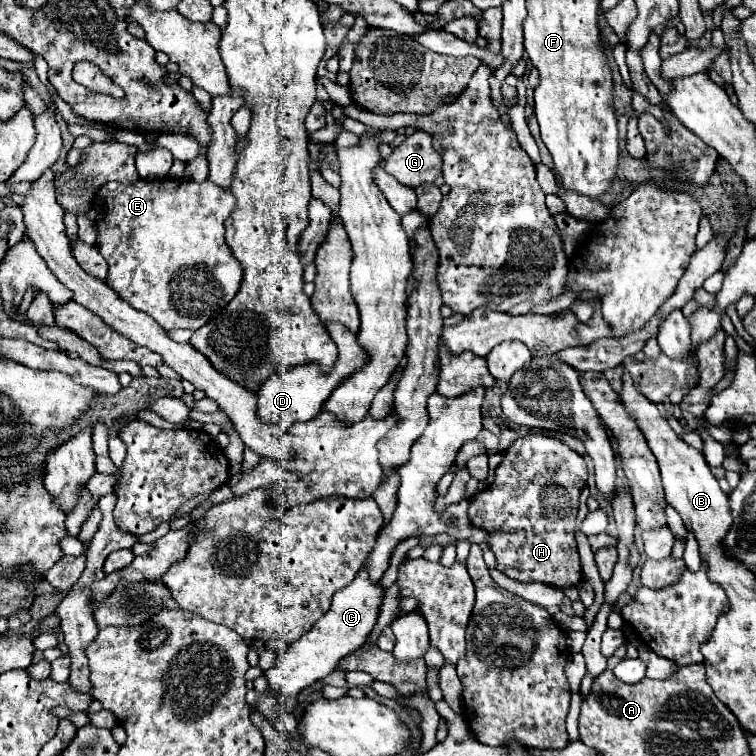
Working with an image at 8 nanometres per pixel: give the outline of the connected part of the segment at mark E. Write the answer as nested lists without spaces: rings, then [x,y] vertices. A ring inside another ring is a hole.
[[[162,178],[162,180],[136,180],[132,184],[122,184],[122,182],[108,182],[98,190],[98,202],[102,208],[96,208],[98,218],[96,218],[96,228],[98,228],[98,250],[108,262],[108,286],[116,290],[128,304],[132,304],[136,310],[142,310],[150,314],[164,330],[178,330],[178,328],[190,328],[198,330],[204,324],[210,322],[210,318],[218,316],[224,306],[230,302],[230,298],[236,294],[240,280],[242,280],[242,266],[234,258],[230,246],[224,240],[224,222],[234,210],[234,194],[230,190],[224,190],[216,186],[214,182],[196,182],[196,180],[186,180],[186,178]]]

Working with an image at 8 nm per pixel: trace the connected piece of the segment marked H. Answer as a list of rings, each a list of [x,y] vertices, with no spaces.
[[[530,432],[512,442],[496,468],[494,484],[488,490],[478,492],[470,500],[468,508],[472,524],[492,534],[488,544],[496,556],[496,568],[500,572],[520,582],[540,582],[554,588],[580,584],[582,566],[576,550],[574,526],[578,516],[578,498],[586,484],[586,478],[588,472],[584,458],[556,436],[550,436],[546,432]]]

